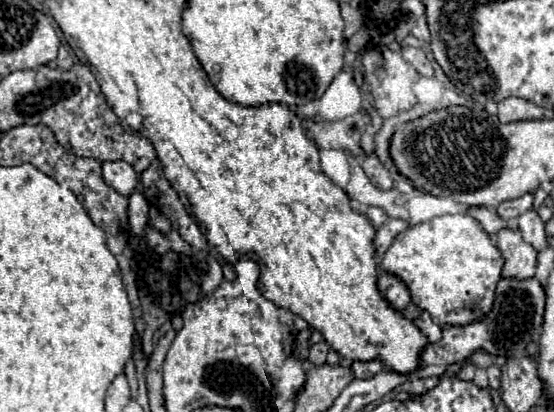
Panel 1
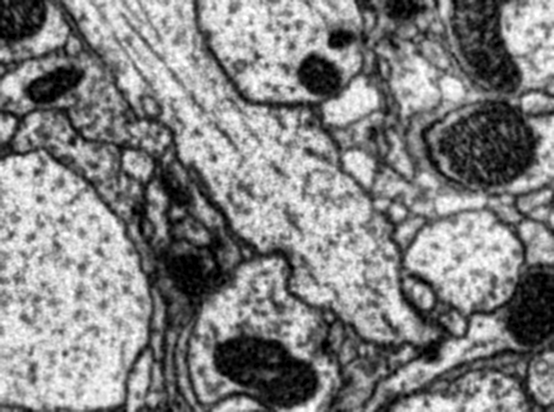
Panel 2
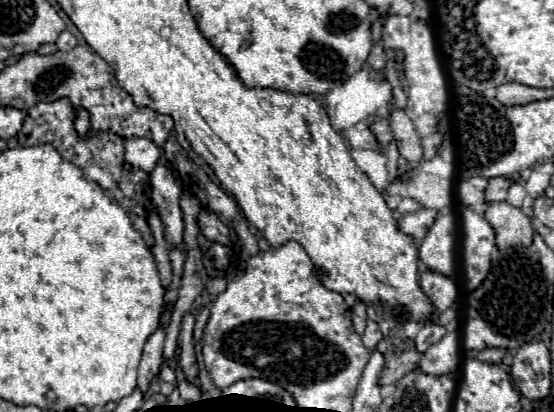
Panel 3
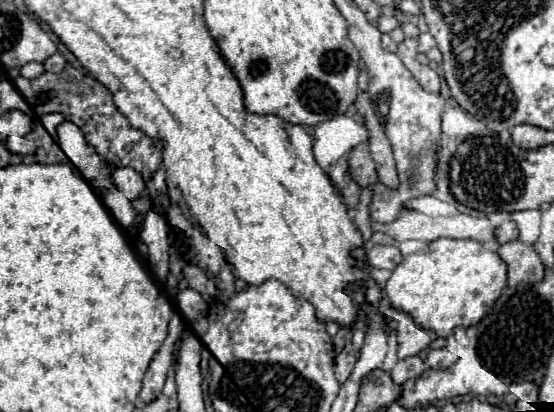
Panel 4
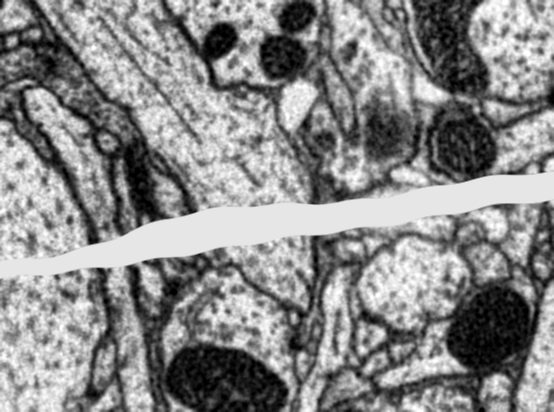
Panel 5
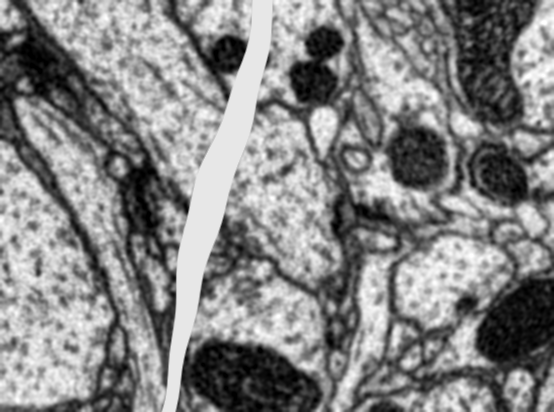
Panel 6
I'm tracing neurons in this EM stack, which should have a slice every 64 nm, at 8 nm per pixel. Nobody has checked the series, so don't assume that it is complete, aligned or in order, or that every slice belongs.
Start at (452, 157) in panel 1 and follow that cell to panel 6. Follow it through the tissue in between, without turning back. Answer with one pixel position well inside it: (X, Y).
(501, 173)

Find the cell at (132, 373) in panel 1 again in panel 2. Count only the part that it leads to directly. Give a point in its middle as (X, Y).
(158, 380)

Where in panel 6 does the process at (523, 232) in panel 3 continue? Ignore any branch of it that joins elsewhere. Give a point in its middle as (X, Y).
(533, 258)

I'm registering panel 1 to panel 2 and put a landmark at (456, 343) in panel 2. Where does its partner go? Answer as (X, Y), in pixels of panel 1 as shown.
(427, 349)

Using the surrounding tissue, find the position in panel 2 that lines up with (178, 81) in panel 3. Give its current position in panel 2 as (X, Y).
(183, 93)

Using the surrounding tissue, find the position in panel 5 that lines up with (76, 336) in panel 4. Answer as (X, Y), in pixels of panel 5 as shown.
(22, 338)

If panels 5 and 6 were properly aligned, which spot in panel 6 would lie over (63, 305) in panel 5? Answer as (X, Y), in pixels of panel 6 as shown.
(75, 302)

